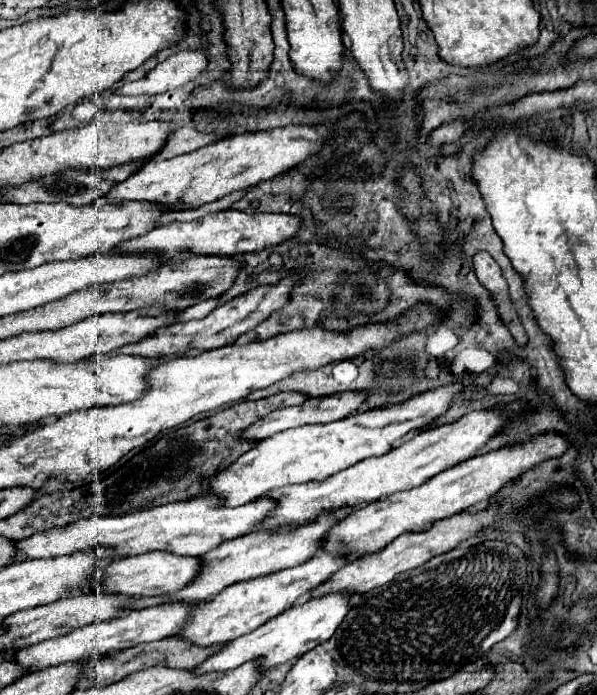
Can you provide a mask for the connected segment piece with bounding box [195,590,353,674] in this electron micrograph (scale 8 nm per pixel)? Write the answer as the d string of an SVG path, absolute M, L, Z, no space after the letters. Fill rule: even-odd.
M343 590L343 592L331 592L319 598L309 598L303 604L295 604L293 608L285 610L283 614L279 614L277 618L271 618L271 622L265 622L263 626L259 626L257 630L239 636L237 640L231 640L223 646L221 652L213 654L211 658L207 658L203 664L199 664L195 668L197 674L203 672L223 672L223 670L231 670L241 666L243 662L255 660L263 656L263 668L271 670L287 660L299 658L301 654L313 650L317 644L325 642L327 638L331 638L335 634L335 630L339 628L339 624L345 620L347 612L351 610L351 592Z

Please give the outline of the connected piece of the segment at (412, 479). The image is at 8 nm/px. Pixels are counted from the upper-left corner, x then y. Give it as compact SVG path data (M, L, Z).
M515 400L509 404L497 404L489 410L475 410L451 424L443 426L431 426L417 434L415 438L403 442L399 448L391 450L391 454L383 454L377 458L367 458L363 462L357 462L325 480L313 480L305 484L293 484L283 486L279 490L267 492L267 496L275 498L279 502L279 508L267 516L267 520L261 524L261 528L277 528L277 526L299 526L305 522L311 522L321 510L333 510L341 506L359 506L379 500L381 496L389 496L397 490L407 490L411 486L423 484L427 478L443 472L445 468L451 468L459 462L465 462L467 458L473 458L479 450L487 446L495 436L503 434L505 428L515 420L523 416L531 416L537 412L537 406L529 404L527 400Z

